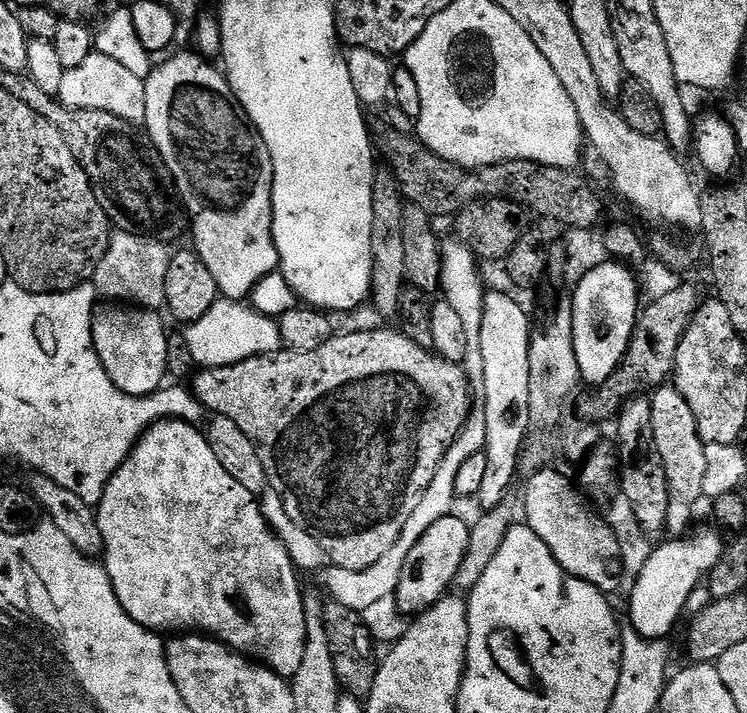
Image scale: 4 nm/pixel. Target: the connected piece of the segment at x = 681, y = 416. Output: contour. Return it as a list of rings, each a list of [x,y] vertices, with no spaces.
[[[661,386],[651,393],[654,442],[662,454],[662,466],[666,470],[668,485],[679,499],[685,502],[701,499],[706,482],[706,450],[704,439],[698,434],[698,422],[690,402],[675,386]]]

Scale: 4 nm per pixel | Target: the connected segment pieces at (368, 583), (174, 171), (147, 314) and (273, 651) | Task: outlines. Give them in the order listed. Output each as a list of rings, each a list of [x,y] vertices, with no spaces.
[[[474,410],[469,414],[468,421],[460,432],[460,436],[454,442],[454,446],[450,446],[450,450],[446,450],[446,454],[438,466],[438,473],[434,476],[434,481],[430,482],[426,494],[422,496],[417,509],[410,516],[410,522],[406,522],[402,534],[398,534],[398,542],[394,542],[394,546],[390,546],[389,552],[384,554],[378,562],[362,571],[346,570],[345,567],[338,567],[333,564],[328,566],[329,569],[324,576],[324,582],[331,594],[331,596],[329,594],[329,597],[335,603],[363,614],[366,608],[377,603],[379,599],[388,595],[395,596],[396,587],[402,578],[402,566],[406,566],[406,558],[410,554],[410,550],[414,550],[418,538],[422,538],[426,530],[439,518],[451,515],[453,511],[452,506],[454,502],[456,503],[457,497],[455,482],[459,467],[474,454],[483,452],[485,446],[486,414],[482,410]]]
[[[187,50],[187,51],[188,51],[188,52],[180,52],[180,53],[178,53],[178,54],[177,54],[177,56],[172,56],[172,55],[169,55],[169,56],[168,56],[168,57],[167,57],[167,58],[164,58],[164,59],[168,59],[168,58],[169,58],[169,60],[164,60],[164,61],[162,61],[162,62],[161,62],[161,64],[160,64],[160,65],[158,65],[158,63],[157,63],[157,64],[156,64],[156,65],[155,65],[155,67],[153,67],[153,68],[152,68],[152,69],[151,69],[151,72],[150,72],[150,74],[149,74],[149,76],[148,76],[148,78],[147,78],[147,79],[146,79],[146,80],[144,80],[144,90],[145,90],[145,92],[146,92],[146,114],[145,114],[145,115],[144,115],[144,122],[143,122],[143,127],[144,127],[144,128],[145,128],[145,129],[146,129],[146,136],[147,136],[147,139],[148,139],[148,140],[149,140],[149,141],[150,141],[150,143],[151,143],[151,144],[152,144],[152,145],[154,145],[154,146],[155,146],[155,148],[156,148],[156,149],[157,149],[157,150],[158,150],[158,154],[159,154],[159,155],[160,155],[160,157],[162,157],[162,158],[163,158],[163,160],[164,160],[164,165],[166,165],[166,167],[167,167],[167,168],[168,168],[168,172],[169,172],[169,173],[170,173],[170,175],[172,175],[172,183],[173,183],[173,185],[174,185],[174,188],[175,188],[175,191],[176,191],[176,192],[177,192],[177,193],[178,193],[178,199],[179,199],[179,201],[180,201],[180,203],[181,203],[181,205],[182,205],[182,207],[183,207],[183,209],[184,209],[184,211],[185,211],[185,213],[186,213],[186,216],[187,216],[187,219],[188,219],[188,220],[189,220],[189,221],[190,221],[190,236],[191,236],[191,232],[192,232],[192,244],[191,244],[191,247],[192,247],[192,248],[193,248],[193,249],[194,249],[194,250],[195,250],[195,251],[196,251],[196,252],[197,252],[197,253],[198,253],[198,255],[200,255],[200,257],[201,257],[201,258],[202,258],[202,262],[206,262],[206,270],[210,270],[210,274],[211,274],[211,276],[213,276],[213,278],[214,278],[214,282],[218,282],[218,290],[219,290],[219,291],[220,291],[220,295],[221,295],[221,297],[223,297],[223,299],[226,299],[226,300],[235,300],[235,301],[237,301],[237,302],[240,302],[240,301],[243,301],[243,300],[244,300],[244,299],[245,299],[245,298],[248,298],[248,297],[251,297],[251,295],[252,295],[252,291],[253,291],[253,290],[254,290],[254,286],[258,286],[258,282],[262,282],[262,278],[266,278],[266,277],[267,277],[267,276],[269,276],[269,275],[270,275],[270,274],[271,274],[271,273],[272,273],[272,272],[274,272],[274,271],[277,271],[277,269],[279,269],[279,266],[280,266],[280,255],[279,255],[279,254],[278,254],[278,250],[277,250],[277,249],[276,249],[276,243],[275,243],[275,242],[274,242],[274,234],[273,234],[273,233],[272,233],[272,159],[271,159],[271,158],[270,158],[270,154],[269,154],[269,153],[268,153],[268,148],[267,148],[267,146],[266,146],[266,145],[265,145],[265,144],[264,144],[264,139],[263,139],[263,138],[262,138],[262,137],[260,137],[260,134],[259,134],[259,132],[257,132],[257,131],[256,131],[256,129],[255,129],[255,128],[253,128],[253,127],[252,127],[252,125],[251,125],[251,123],[250,123],[250,121],[249,121],[249,119],[248,119],[248,117],[247,117],[247,116],[245,116],[245,115],[244,115],[244,107],[243,107],[243,106],[242,106],[242,105],[241,105],[241,104],[239,104],[239,102],[238,102],[238,101],[236,101],[236,95],[234,95],[234,94],[233,94],[233,92],[232,92],[232,88],[231,88],[231,87],[230,87],[230,86],[229,86],[229,85],[228,85],[228,78],[227,78],[227,75],[225,75],[225,73],[224,73],[224,72],[223,72],[223,71],[221,71],[221,69],[220,69],[220,68],[219,68],[219,67],[217,67],[217,65],[216,65],[216,64],[215,64],[215,63],[212,63],[212,62],[209,62],[209,61],[207,61],[207,60],[205,60],[205,59],[204,59],[204,57],[202,57],[202,56],[198,56],[198,55],[196,55],[196,53],[195,53],[195,51],[192,51],[192,50]]]
[[[100,304],[92,313],[92,344],[110,374],[110,382],[131,396],[151,396],[168,376],[166,346],[168,330],[153,309],[122,304]]]
[[[159,420],[151,424],[140,436],[140,441],[132,448],[132,453],[122,462],[122,466],[110,478],[110,482],[99,493],[100,504],[96,508],[98,530],[102,530],[104,554],[102,563],[114,586],[118,602],[134,622],[157,633],[176,634],[181,630],[195,630],[207,634],[222,644],[227,644],[234,652],[239,652],[266,668],[271,668],[278,675],[291,678],[298,674],[302,666],[302,654],[306,654],[306,614],[304,613],[305,593],[300,592],[298,569],[293,564],[286,546],[282,546],[280,537],[272,531],[260,509],[257,493],[246,490],[218,462],[214,450],[210,450],[207,435],[197,425],[187,424],[184,420]]]

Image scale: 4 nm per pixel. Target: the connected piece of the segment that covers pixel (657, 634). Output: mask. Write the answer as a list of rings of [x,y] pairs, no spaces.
[[[719,531],[716,532],[700,532],[693,540],[665,539],[661,548],[660,545],[653,547],[649,562],[635,577],[630,609],[632,625],[646,639],[662,640],[675,630],[692,591],[699,584],[701,587],[712,567],[722,558],[726,540]]]

